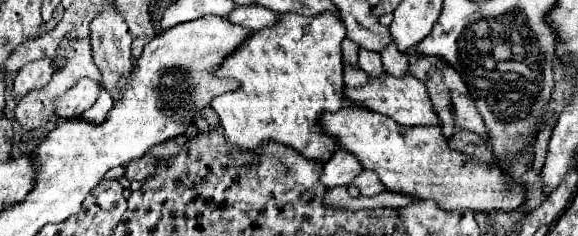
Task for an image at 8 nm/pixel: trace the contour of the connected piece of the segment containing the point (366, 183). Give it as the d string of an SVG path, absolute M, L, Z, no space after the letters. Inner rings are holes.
M363 170L363 172L359 172L357 178L353 180L353 186L357 186L359 192L361 192L363 196L373 196L373 194L385 190L385 186L379 182L377 174L373 174L371 170Z

